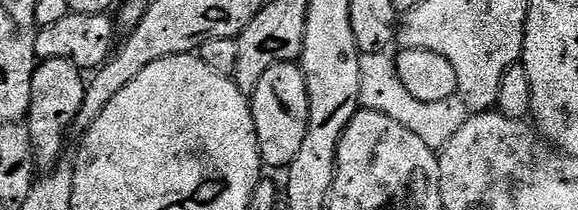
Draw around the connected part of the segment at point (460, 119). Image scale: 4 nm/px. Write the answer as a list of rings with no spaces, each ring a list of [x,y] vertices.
[[[391,53],[361,54],[360,67],[362,68],[362,84],[360,85],[360,104],[365,110],[382,112],[390,116],[390,120],[398,120],[402,128],[414,132],[424,143],[430,144],[434,151],[443,150],[454,136],[458,136],[458,128],[466,124],[470,111],[466,108],[463,98],[447,98],[438,100],[435,104],[426,104],[426,100],[418,100],[398,80],[396,75],[396,60]]]

